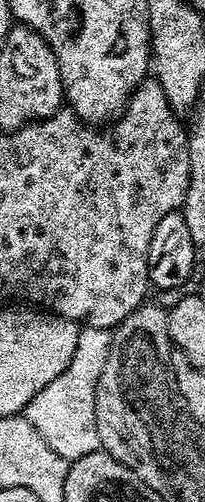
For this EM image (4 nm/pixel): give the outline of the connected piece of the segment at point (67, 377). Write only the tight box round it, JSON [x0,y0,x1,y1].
[23,326,111,461]

